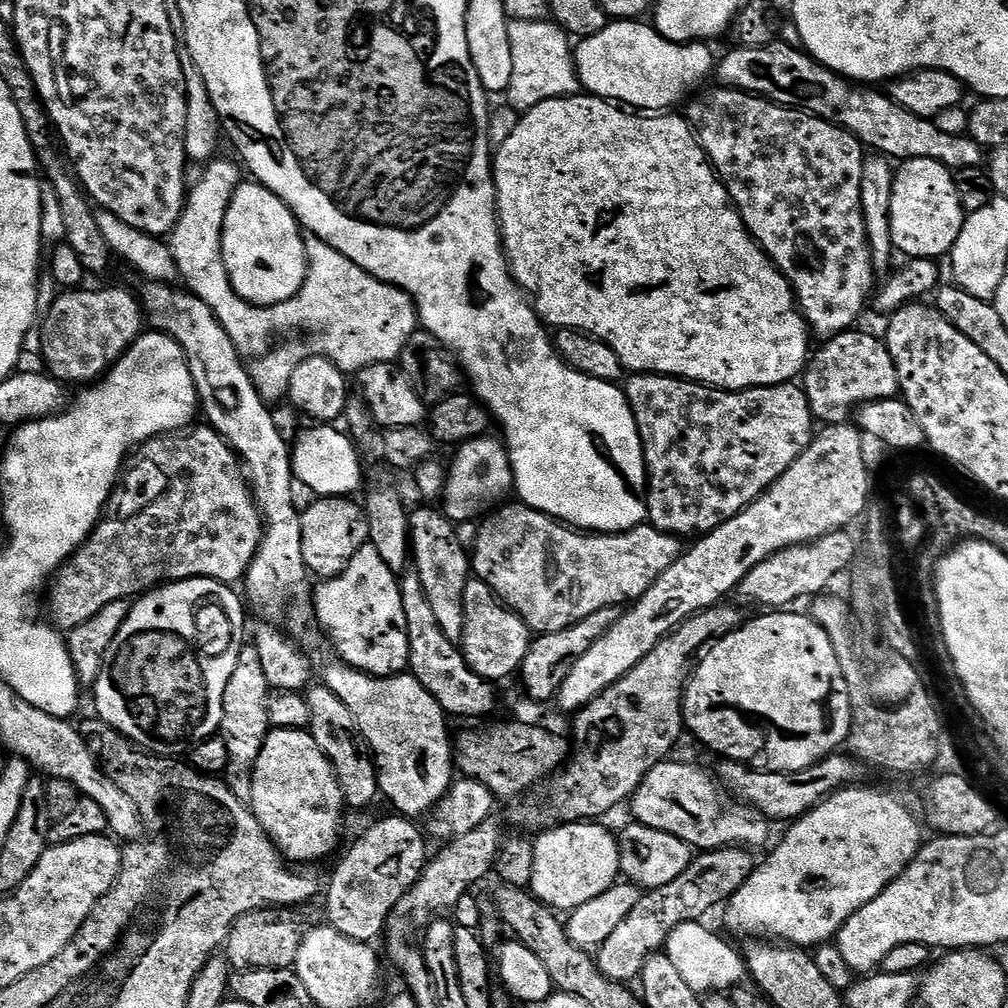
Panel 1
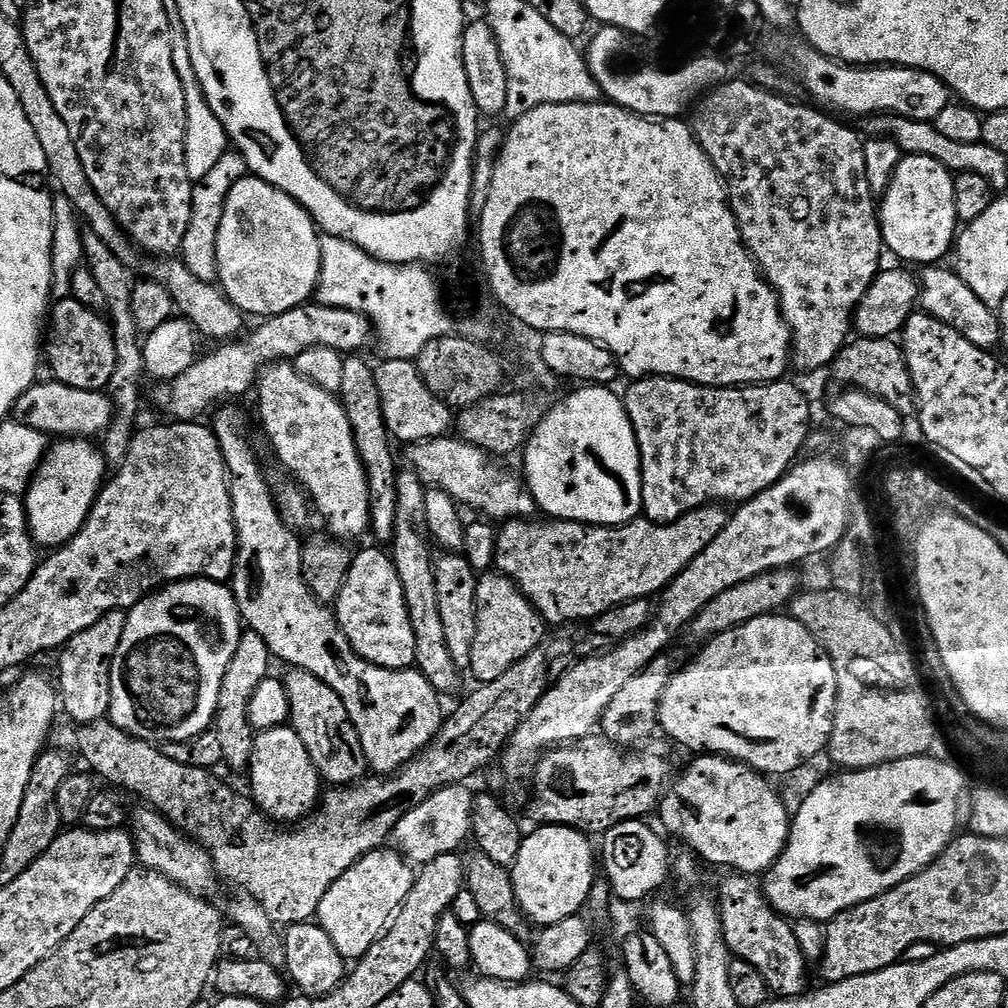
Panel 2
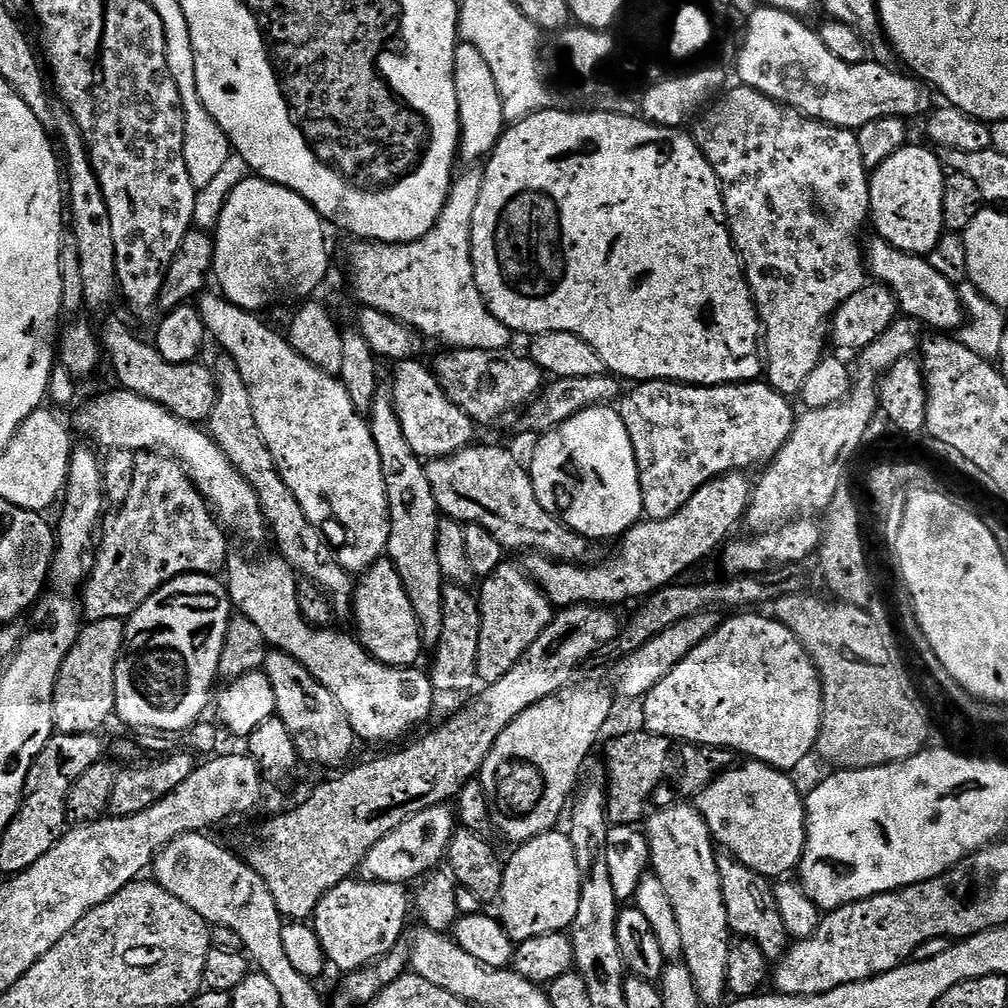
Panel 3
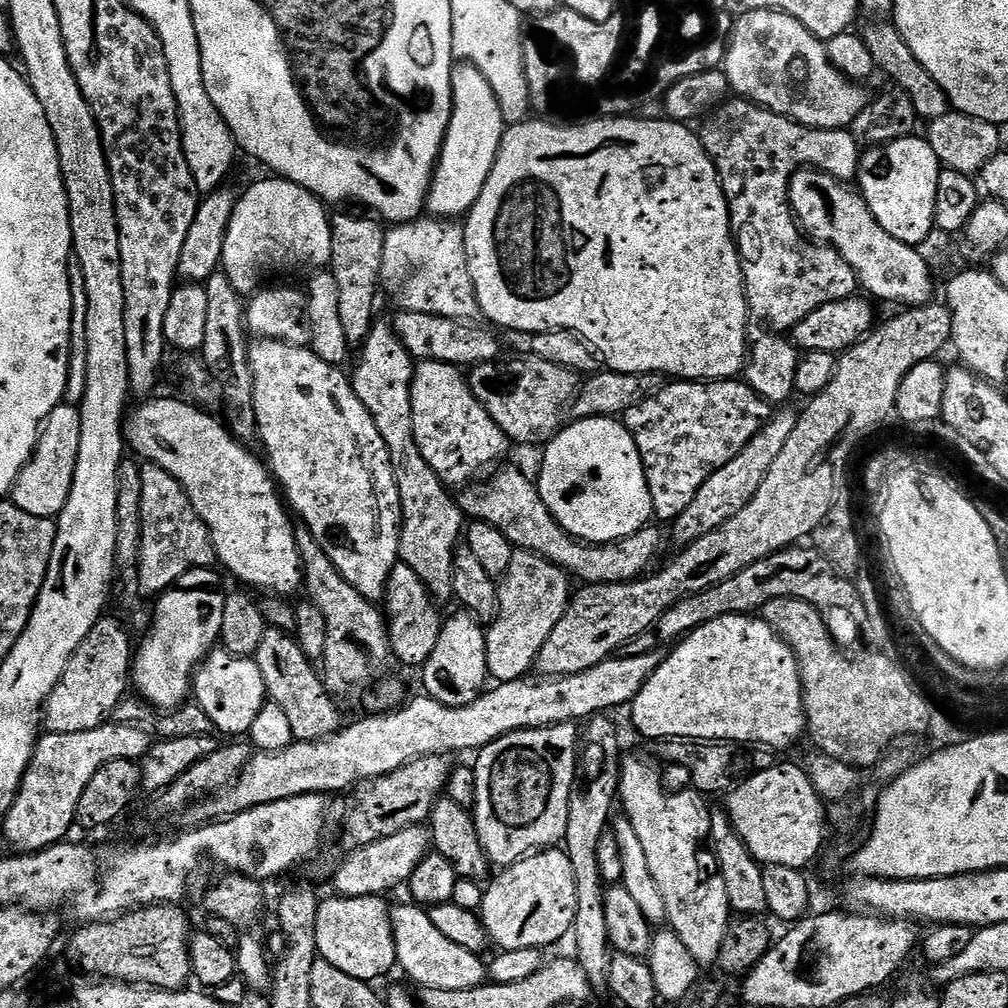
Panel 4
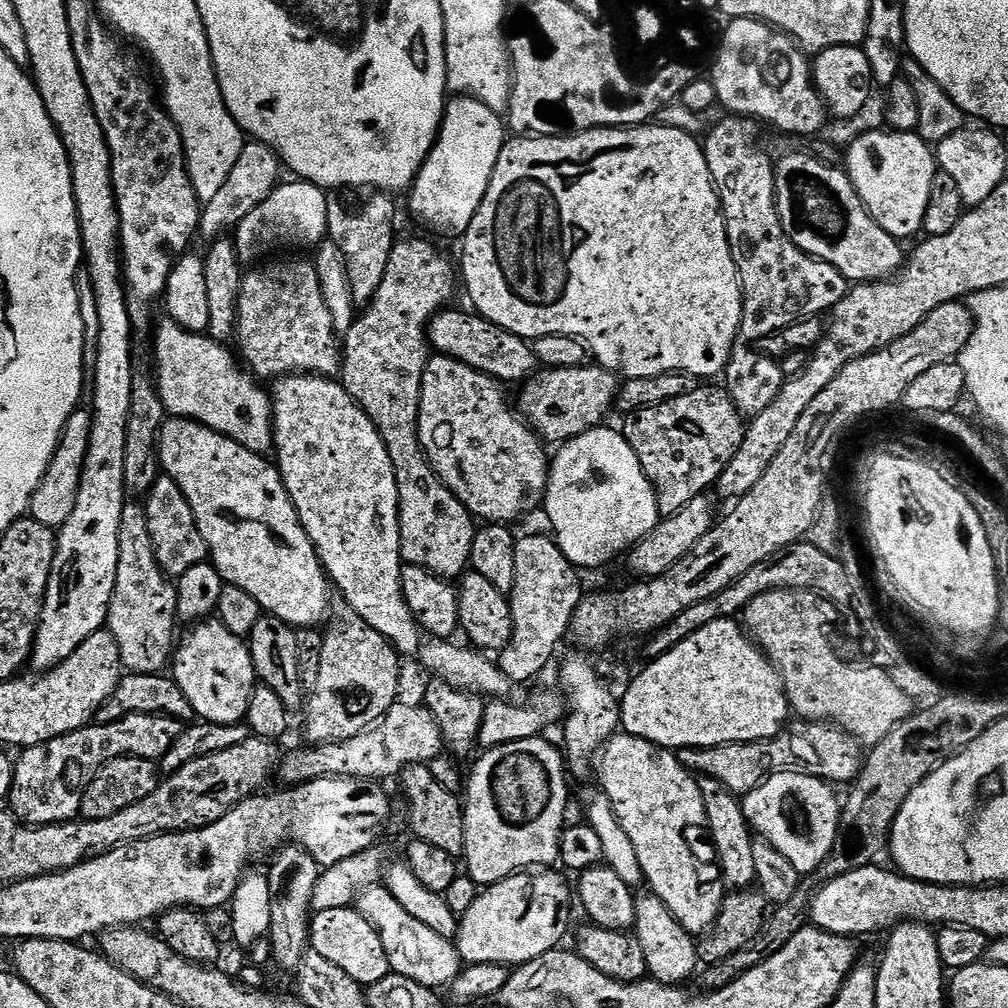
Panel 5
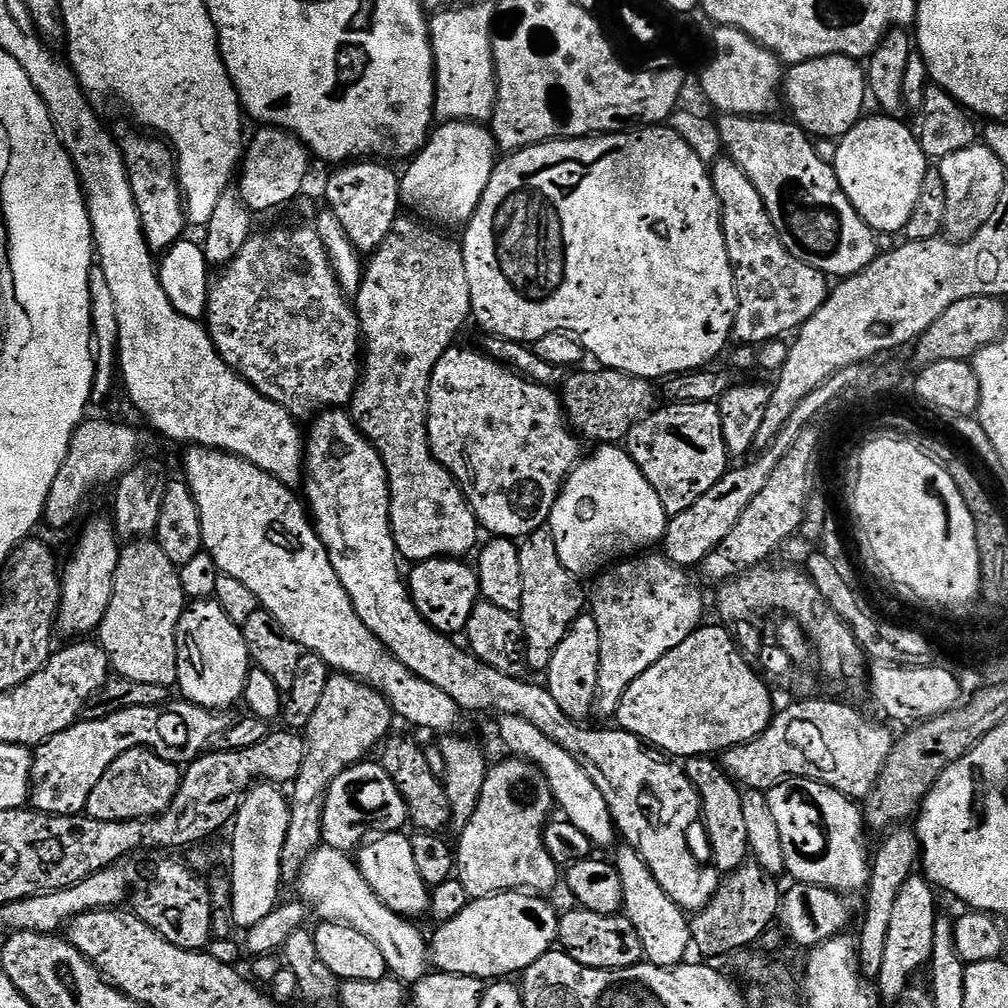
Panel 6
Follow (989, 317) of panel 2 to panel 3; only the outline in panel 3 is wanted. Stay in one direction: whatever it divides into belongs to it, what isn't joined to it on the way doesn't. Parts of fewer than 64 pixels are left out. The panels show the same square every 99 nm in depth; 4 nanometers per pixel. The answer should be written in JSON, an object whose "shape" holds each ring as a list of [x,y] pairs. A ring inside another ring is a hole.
{"shape":[[[873,237],[872,240],[866,246],[866,266],[879,283],[890,287],[903,315],[919,320],[921,325],[930,326],[938,332],[952,332],[964,326],[966,313],[956,284],[953,285],[934,268],[929,259],[898,251],[880,237]]]}

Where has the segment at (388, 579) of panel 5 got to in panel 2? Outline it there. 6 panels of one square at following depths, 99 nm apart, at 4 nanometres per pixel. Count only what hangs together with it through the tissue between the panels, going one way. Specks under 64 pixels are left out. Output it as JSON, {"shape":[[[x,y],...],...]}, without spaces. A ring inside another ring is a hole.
{"shape":[[[144,258],[140,264],[139,275],[149,280],[155,280],[168,291],[175,311],[185,320],[191,320],[197,333],[209,336],[215,342],[228,342],[241,335],[245,317],[240,309],[228,301],[227,296],[215,283],[207,284],[202,278],[194,278],[190,270],[180,258]],[[277,362],[261,375],[258,381],[260,392],[260,420],[264,423],[264,432],[272,443],[278,459],[284,463],[289,477],[294,478],[297,485],[302,486],[309,501],[320,511],[322,519],[328,523],[327,531],[337,540],[353,542],[363,532],[369,531],[370,502],[368,501],[368,479],[358,454],[358,446],[354,442],[354,434],[350,426],[350,418],[346,418],[344,405],[333,393],[322,390],[322,386],[314,386],[314,382],[298,374],[295,367],[288,362]]]}

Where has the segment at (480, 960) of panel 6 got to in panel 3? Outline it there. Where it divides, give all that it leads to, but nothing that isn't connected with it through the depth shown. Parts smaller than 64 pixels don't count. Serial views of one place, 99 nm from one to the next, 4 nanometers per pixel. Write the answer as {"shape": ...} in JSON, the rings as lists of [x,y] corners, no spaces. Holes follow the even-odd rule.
{"shape":[[[553,830],[542,834],[533,840],[527,840],[525,844],[519,845],[515,849],[516,853],[513,854],[509,860],[504,864],[504,881],[500,887],[500,894],[498,897],[498,905],[500,904],[500,912],[498,911],[498,919],[504,926],[505,932],[513,942],[521,940],[529,940],[530,938],[538,938],[542,934],[550,934],[551,932],[564,932],[571,929],[574,922],[574,914],[578,914],[578,894],[580,893],[580,875],[578,874],[578,858],[574,858],[574,846],[570,842],[570,838],[563,831]]]}

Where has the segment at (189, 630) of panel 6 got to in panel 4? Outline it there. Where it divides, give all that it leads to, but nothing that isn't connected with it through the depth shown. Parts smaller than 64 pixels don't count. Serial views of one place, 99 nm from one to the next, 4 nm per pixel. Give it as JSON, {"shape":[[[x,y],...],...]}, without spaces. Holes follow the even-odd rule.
{"shape":[[[213,650],[196,669],[194,700],[202,710],[206,710],[217,733],[236,736],[232,738],[247,737],[250,726],[254,726],[254,718],[258,718],[258,710],[262,710],[266,703],[267,695],[268,691],[262,682],[262,670],[258,670],[255,659]]]}

